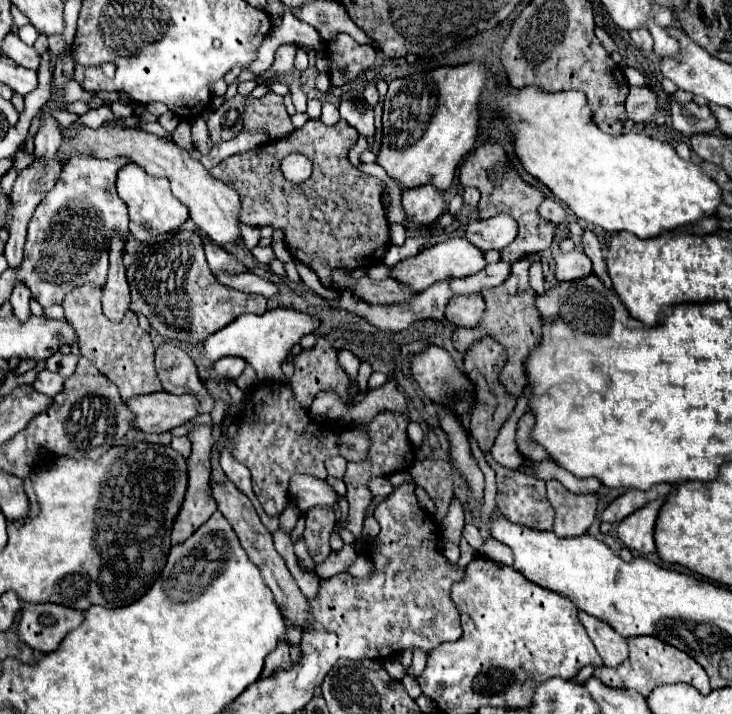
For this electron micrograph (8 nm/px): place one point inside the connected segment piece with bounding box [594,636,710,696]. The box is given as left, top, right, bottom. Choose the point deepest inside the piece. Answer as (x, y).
(651, 662)

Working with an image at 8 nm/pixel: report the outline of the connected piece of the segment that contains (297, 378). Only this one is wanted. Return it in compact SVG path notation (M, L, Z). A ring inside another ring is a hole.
M318 338L312 350L304 350L300 356L296 356L296 372L290 378L290 386L294 390L294 398L304 408L310 408L314 396L326 388L352 402L348 384L350 380L336 360L336 350L326 338Z

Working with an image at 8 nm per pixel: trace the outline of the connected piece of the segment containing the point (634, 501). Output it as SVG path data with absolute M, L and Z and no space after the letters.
M656 484L652 486L650 492L644 490L628 490L622 496L618 496L602 514L602 522L620 522L622 518L626 518L628 514L632 514L634 510L646 506L648 502L666 496L672 490L670 484Z

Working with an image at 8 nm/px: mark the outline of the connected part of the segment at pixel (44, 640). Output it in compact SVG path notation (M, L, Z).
M24 604L18 638L30 648L52 652L62 638L84 622L84 612L60 604Z

